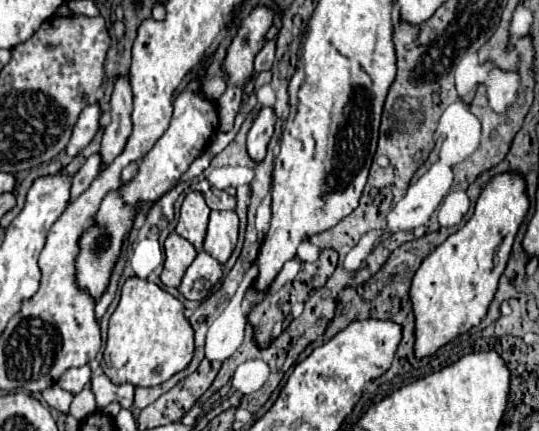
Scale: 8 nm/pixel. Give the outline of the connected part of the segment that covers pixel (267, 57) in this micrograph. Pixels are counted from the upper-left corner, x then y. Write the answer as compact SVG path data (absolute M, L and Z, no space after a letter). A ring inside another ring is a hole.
M268 41L268 43L260 49L260 53L256 55L256 59L254 59L254 71L256 71L256 73L268 71L268 69L272 67L272 63L274 63L274 53L276 53L276 43L274 43L274 41Z

